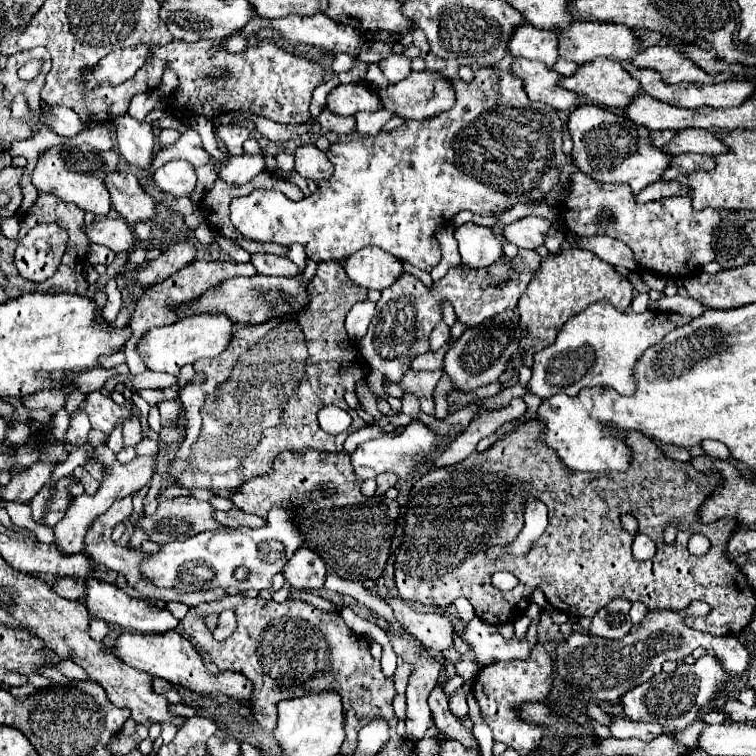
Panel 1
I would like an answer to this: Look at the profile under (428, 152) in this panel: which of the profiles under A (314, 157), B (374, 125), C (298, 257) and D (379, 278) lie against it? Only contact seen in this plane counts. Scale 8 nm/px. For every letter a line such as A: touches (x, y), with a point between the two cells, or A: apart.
A: touches (332, 167)
B: touches (367, 134)
C: touches (303, 246)
D: touches (379, 248)

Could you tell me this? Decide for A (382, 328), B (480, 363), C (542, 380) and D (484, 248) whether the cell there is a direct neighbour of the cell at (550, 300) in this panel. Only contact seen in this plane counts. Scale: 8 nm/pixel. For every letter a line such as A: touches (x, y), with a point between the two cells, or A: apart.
A: touches (527, 284)
B: touches (524, 329)
C: touches (573, 316)
D: apart

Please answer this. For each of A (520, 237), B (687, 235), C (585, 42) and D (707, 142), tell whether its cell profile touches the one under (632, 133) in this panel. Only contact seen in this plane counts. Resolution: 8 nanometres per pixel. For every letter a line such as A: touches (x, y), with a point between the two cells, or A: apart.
A: apart
B: touches (608, 182)
C: apart
D: touches (665, 152)

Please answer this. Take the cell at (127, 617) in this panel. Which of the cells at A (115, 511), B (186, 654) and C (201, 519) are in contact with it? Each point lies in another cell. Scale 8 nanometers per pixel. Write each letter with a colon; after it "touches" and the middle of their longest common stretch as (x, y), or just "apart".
A: touches (152, 600)
B: touches (148, 632)
C: apart

